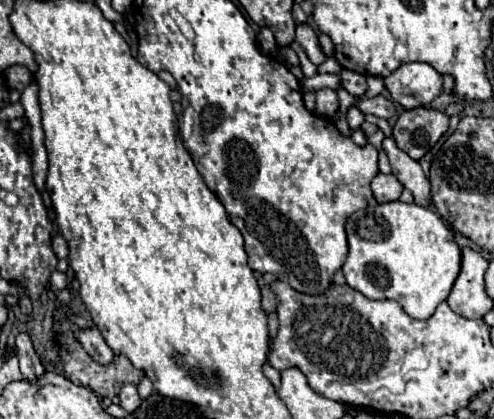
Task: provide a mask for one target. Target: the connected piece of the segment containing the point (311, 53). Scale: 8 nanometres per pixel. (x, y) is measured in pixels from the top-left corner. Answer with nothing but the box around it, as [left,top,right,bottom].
[295,23,325,65]

